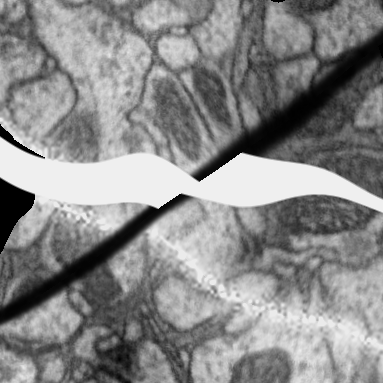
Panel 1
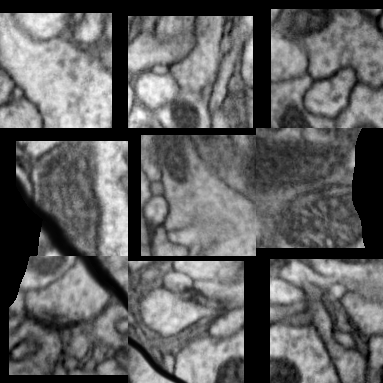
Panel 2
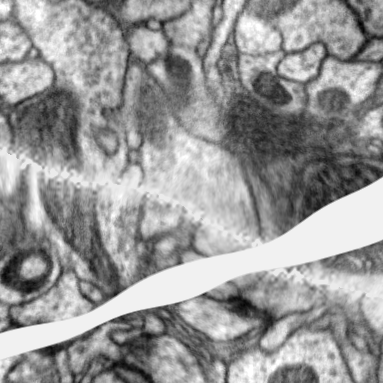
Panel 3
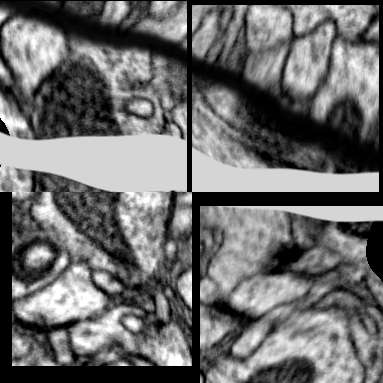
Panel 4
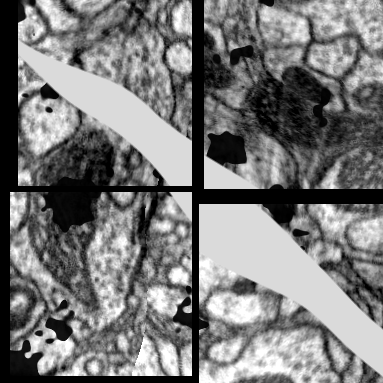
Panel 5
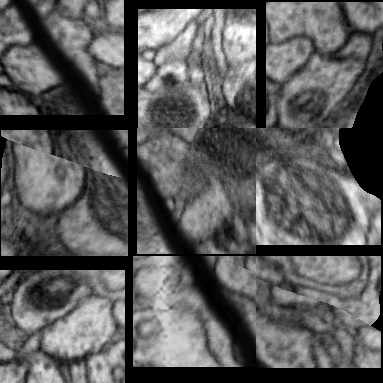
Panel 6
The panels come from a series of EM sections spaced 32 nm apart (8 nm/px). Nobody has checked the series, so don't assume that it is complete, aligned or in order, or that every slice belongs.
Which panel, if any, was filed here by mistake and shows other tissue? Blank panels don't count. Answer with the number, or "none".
none

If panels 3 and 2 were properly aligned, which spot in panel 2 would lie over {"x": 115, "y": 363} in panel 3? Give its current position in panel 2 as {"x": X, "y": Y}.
{"x": 116, "y": 353}

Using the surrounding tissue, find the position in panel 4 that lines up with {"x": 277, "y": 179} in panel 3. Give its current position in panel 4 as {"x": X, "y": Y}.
{"x": 306, "y": 159}

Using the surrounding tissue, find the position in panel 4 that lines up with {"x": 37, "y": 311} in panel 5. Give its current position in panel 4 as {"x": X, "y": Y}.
{"x": 57, "y": 264}

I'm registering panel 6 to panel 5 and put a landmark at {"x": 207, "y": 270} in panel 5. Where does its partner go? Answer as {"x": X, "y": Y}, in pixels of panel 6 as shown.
{"x": 194, "y": 219}

